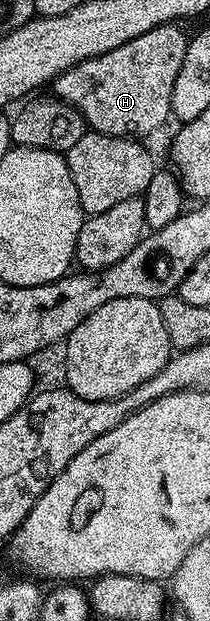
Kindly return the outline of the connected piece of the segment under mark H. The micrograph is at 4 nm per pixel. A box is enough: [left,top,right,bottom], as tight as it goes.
[53,23,188,137]

